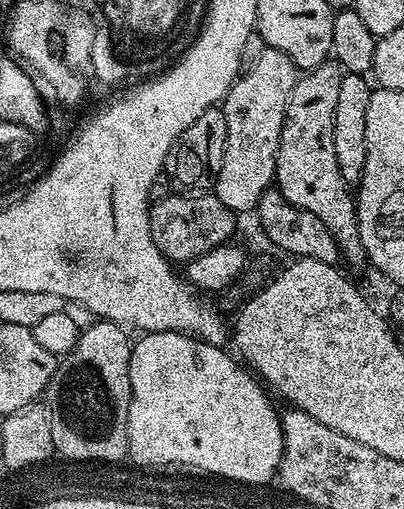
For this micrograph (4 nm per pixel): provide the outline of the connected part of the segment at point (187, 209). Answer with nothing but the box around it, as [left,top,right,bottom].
[148,194,237,262]

